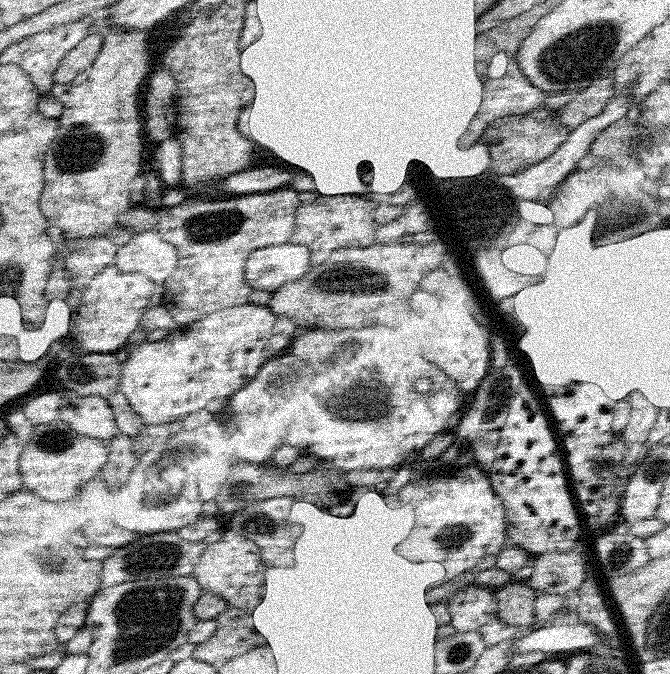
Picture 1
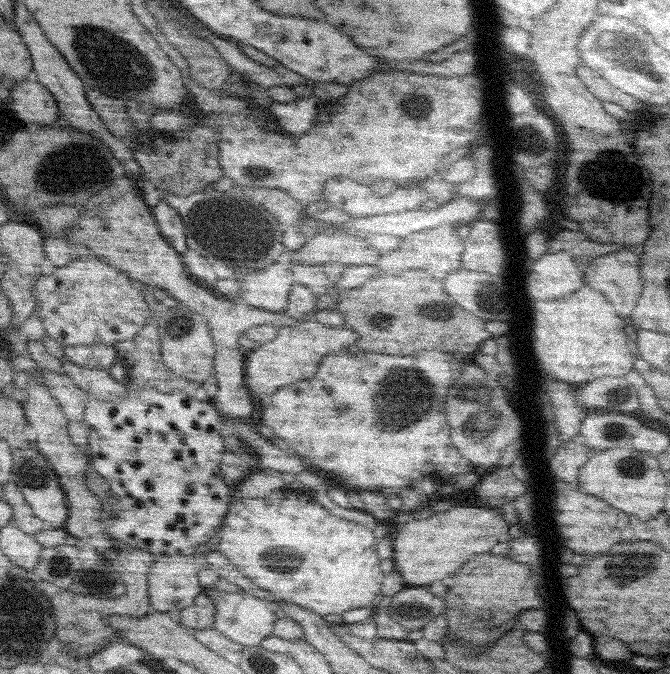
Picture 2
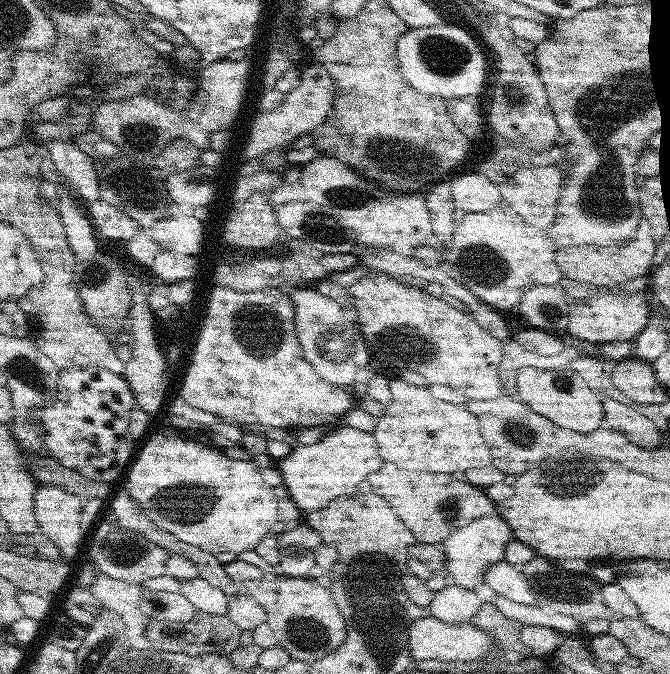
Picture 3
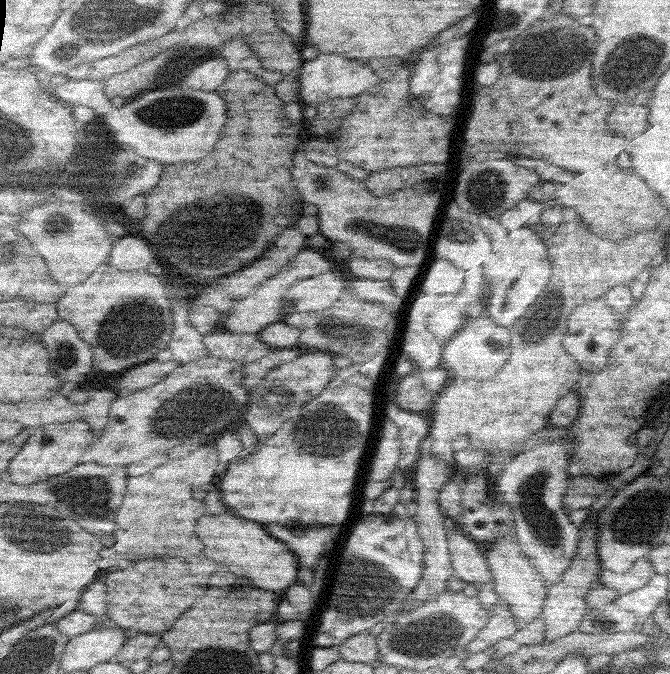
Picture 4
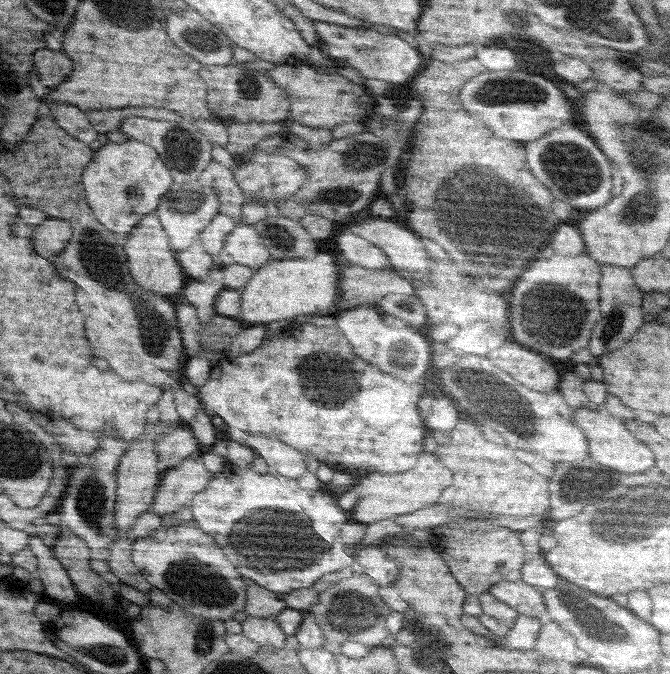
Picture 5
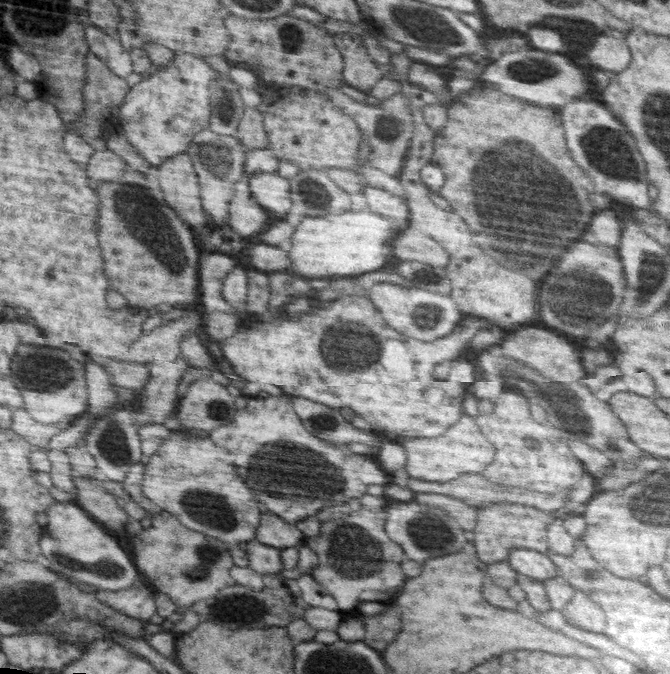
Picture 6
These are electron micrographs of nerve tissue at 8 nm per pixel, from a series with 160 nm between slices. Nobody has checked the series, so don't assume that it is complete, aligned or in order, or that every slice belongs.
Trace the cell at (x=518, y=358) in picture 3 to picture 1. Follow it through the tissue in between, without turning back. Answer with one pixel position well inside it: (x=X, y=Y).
(x=120, y=460)

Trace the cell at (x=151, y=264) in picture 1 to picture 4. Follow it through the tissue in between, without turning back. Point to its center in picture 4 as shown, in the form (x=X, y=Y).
(x=132, y=254)

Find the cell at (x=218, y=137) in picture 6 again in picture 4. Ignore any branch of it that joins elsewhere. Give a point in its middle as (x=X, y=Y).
(x=463, y=244)

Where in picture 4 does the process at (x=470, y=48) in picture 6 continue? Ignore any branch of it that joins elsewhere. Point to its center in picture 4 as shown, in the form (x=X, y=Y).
(x=329, y=76)

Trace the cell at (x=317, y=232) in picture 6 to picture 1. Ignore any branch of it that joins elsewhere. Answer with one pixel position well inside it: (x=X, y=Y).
(x=446, y=333)

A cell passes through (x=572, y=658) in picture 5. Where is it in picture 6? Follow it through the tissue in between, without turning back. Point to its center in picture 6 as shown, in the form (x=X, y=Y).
(x=581, y=612)

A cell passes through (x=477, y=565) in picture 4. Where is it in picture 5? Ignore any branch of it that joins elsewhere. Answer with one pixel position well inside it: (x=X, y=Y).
(x=179, y=486)

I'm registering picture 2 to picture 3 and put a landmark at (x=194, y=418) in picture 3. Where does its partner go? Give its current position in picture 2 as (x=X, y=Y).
(x=319, y=478)

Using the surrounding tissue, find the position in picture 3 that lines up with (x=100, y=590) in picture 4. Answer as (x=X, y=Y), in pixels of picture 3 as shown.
(x=480, y=505)

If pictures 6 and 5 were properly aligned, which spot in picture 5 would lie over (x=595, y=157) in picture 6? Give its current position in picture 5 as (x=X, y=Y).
(x=557, y=174)

